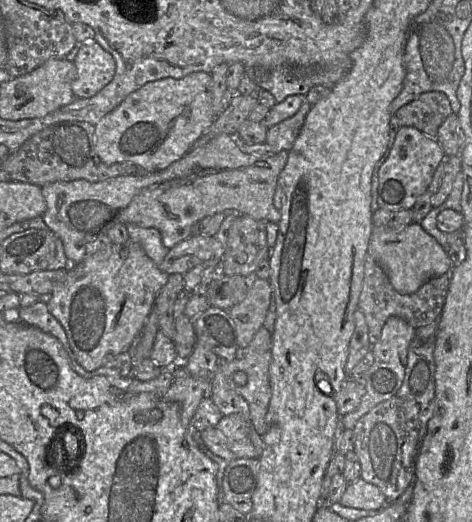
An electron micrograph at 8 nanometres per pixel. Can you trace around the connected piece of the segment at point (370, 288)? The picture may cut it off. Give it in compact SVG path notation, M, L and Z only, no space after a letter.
M367 253L358 310L365 315L370 344L374 345L377 343L387 319L391 316L402 318L415 329L438 322L445 304L449 283L450 273L446 273L440 277L428 280L412 294L400 294L393 288L382 266L372 255Z

